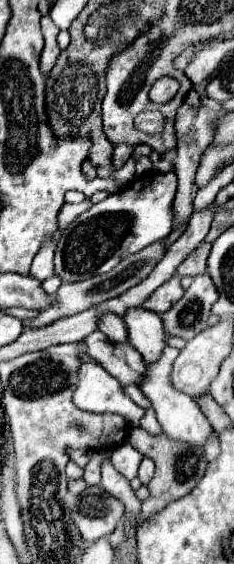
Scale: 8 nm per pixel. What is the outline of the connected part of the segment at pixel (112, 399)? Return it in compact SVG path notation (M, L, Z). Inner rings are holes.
M83 361L79 365L79 383L73 391L73 405L91 413L117 413L133 427L139 425L145 409L139 409L121 389L119 381L111 377L101 365Z

